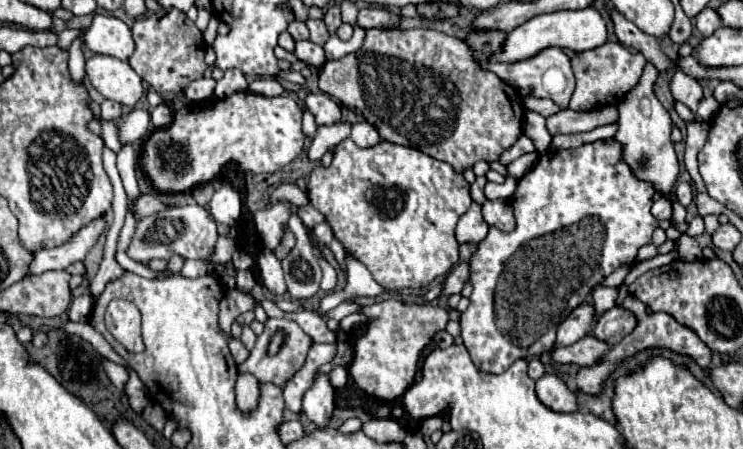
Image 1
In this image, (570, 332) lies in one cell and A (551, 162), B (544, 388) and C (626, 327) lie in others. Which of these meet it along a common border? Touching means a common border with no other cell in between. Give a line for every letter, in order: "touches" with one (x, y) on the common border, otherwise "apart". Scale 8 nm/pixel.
A: touches (565, 318)
B: apart
C: touches (594, 325)

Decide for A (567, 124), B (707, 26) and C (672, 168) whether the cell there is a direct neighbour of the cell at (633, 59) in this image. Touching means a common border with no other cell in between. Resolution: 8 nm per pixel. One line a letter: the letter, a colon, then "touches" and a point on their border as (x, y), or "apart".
A: touches (589, 110)
B: apart
C: touches (633, 86)

